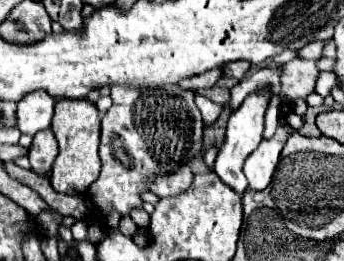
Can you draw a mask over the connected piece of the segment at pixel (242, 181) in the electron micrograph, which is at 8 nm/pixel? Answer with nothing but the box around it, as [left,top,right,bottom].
[215,85,273,193]

